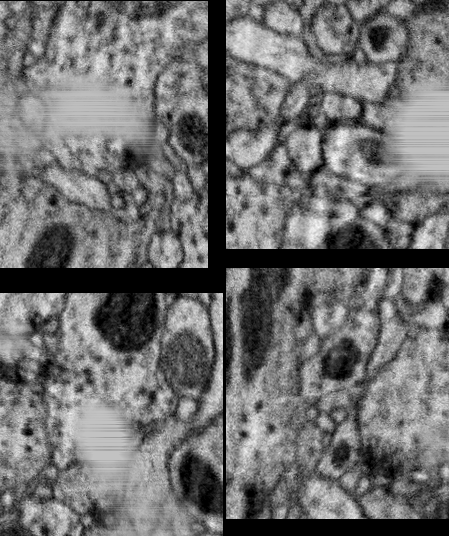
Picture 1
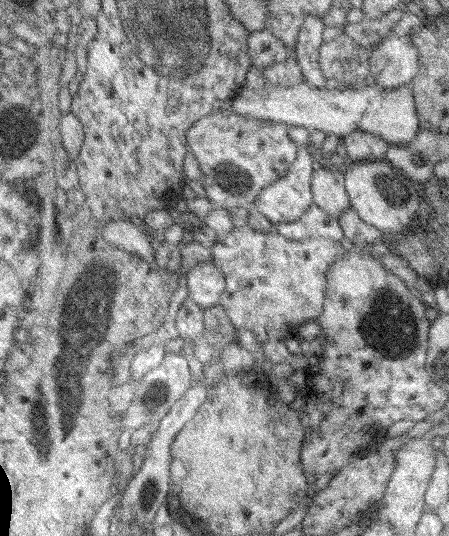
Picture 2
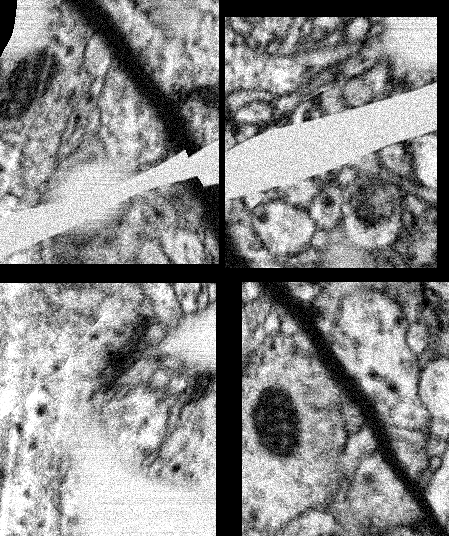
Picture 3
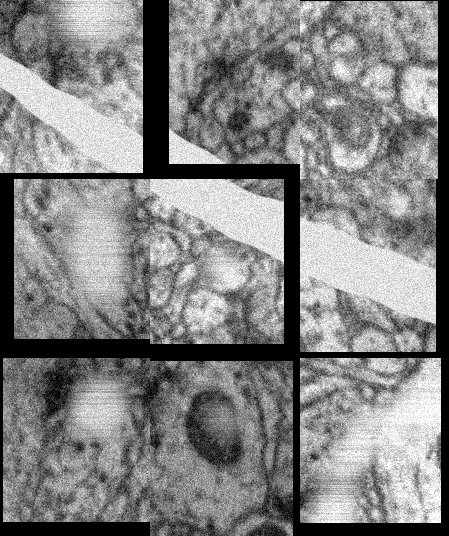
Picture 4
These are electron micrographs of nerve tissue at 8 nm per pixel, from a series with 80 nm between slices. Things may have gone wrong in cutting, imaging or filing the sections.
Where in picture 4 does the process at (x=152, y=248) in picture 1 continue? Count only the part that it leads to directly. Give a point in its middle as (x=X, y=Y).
(x=159, y=252)

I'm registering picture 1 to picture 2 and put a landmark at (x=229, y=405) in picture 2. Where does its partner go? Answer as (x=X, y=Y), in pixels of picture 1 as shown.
(x=422, y=357)

